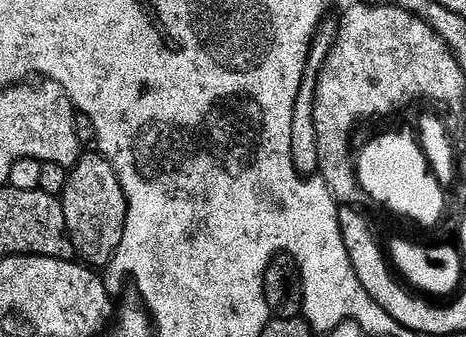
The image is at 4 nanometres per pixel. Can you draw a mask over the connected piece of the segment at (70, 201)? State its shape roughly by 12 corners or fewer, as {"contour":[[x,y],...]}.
{"contour":[[85,154],[62,202],[85,264],[122,245],[128,197],[112,162]]}

